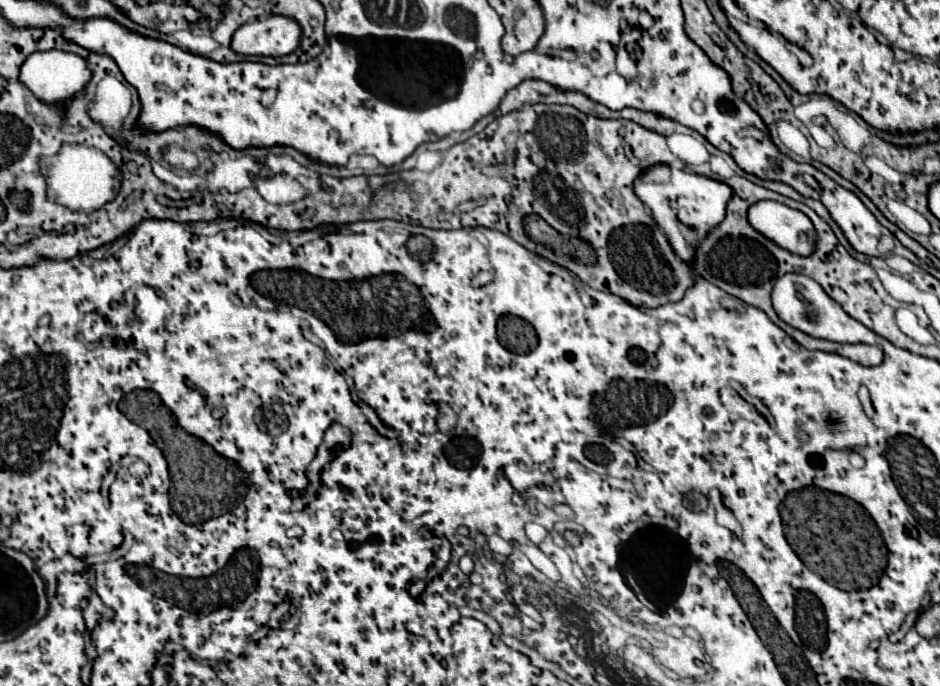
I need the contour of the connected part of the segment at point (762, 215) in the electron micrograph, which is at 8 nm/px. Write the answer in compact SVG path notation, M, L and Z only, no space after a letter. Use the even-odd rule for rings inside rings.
M758 201L748 209L748 223L786 251L801 256L809 256L814 251L808 245L808 231L814 225L802 211L776 201Z

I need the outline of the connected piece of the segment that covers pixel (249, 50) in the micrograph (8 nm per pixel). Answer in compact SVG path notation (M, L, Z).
M268 17L242 25L232 37L232 51L240 55L280 57L298 47L298 25L290 17Z

